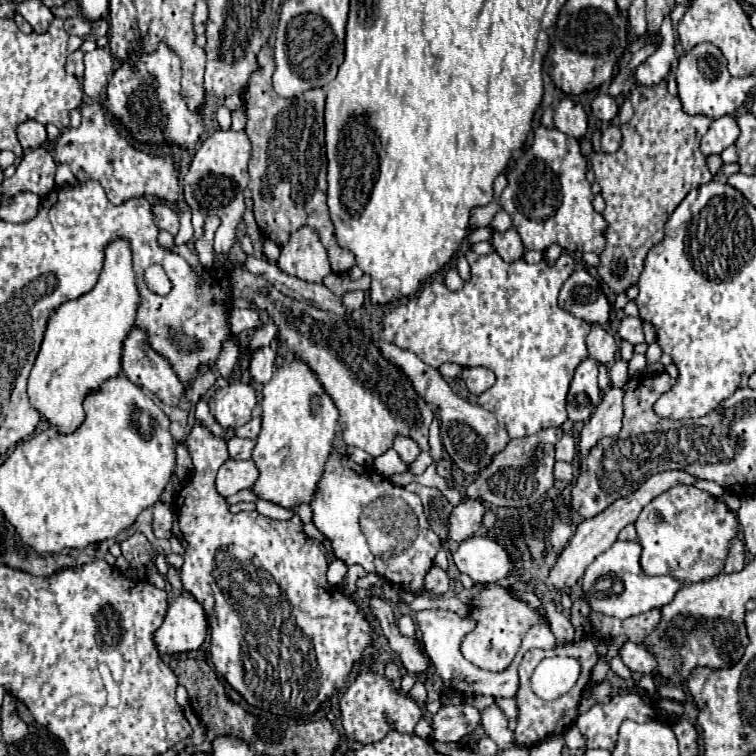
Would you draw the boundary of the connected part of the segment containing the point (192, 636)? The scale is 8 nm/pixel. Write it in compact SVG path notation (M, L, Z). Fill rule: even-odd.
M189 594L177 596L167 610L163 624L153 632L161 656L197 650L207 636L207 614Z

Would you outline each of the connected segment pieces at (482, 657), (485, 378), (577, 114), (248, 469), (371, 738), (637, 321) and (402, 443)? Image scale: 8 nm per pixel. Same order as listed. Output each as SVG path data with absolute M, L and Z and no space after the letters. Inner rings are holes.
M491 586L487 590L483 590L477 598L473 598L471 606L473 606L473 610L469 612L469 618L473 618L477 622L477 626L473 632L469 632L463 638L461 652L469 662L473 662L475 666L479 666L483 670L491 670L491 672L505 670L511 664L511 660L515 658L525 632L533 624L545 622L525 602L513 598L509 594L509 590L501 588L501 586Z
M463 368L461 378L471 394L483 394L495 384L495 374L489 368Z
M563 98L555 110L555 128L571 138L583 138L587 132L587 114L573 98Z
M227 460L217 472L217 492L225 498L243 488L251 488L259 476L253 460Z
M359 674L341 698L341 716L343 728L351 740L371 744L381 740L391 730L413 734L413 728L421 718L421 708L409 696L397 692L389 678L377 674ZM389 722L393 722L393 726Z
M625 316L621 320L621 326L619 326L619 336L625 338L625 340L629 340L631 344L643 342L645 338L643 338L643 322L641 322L641 318L637 318L637 316Z
M397 434L395 444L393 444L393 450L401 456L401 460L403 460L405 464L411 464L411 462L419 456L417 444L415 444L409 436L403 436L403 434Z

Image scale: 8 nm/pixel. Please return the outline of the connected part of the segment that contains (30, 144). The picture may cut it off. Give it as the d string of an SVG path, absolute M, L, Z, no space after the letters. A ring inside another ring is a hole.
M27 120L17 128L17 136L19 142L23 146L23 150L31 150L31 148L39 148L41 144L47 142L47 132L45 126L35 122L35 120Z

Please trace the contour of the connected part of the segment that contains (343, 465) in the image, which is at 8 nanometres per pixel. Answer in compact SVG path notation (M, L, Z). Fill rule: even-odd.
M333 452L325 464L325 474L311 508L313 524L329 538L331 550L337 558L341 558L345 564L359 564L367 572L381 574L389 582L401 582L405 590L423 594L423 578L433 566L433 558L441 548L441 540L423 516L421 498L417 494L407 492L403 486L395 486L375 470L353 462L347 454Z

